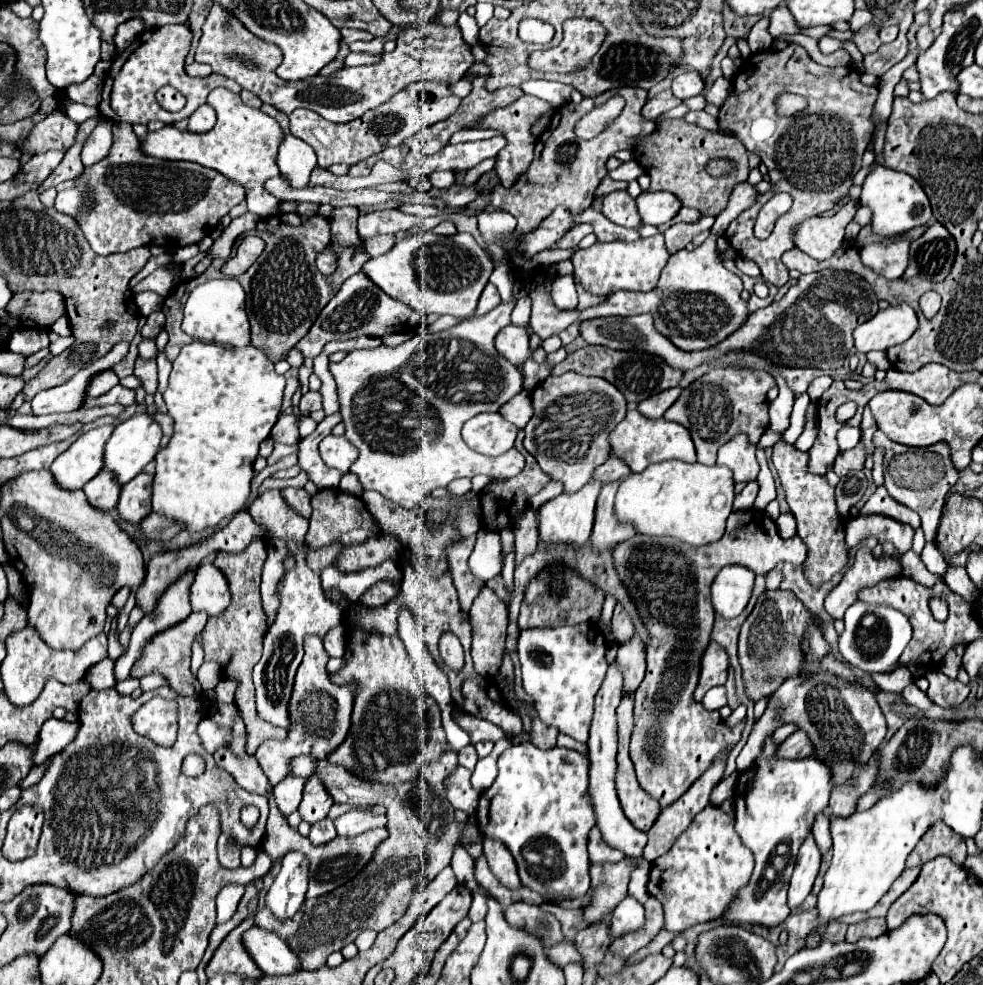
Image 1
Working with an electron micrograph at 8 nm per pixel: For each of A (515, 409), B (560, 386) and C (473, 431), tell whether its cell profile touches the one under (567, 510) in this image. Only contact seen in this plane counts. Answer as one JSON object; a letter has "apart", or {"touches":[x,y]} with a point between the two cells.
{"A":"apart","B":{"touches":[578,489]},"C":"apart"}

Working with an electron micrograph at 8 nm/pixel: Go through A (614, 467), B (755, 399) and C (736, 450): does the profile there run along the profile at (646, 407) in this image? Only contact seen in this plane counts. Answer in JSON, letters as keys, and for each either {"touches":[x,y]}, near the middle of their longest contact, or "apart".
{"A":"apart","B":{"touches":[673,403]},"C":"apart"}

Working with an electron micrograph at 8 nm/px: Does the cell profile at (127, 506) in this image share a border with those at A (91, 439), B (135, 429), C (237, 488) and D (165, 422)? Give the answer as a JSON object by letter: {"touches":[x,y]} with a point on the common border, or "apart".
{"A":"apart","B":{"touches":[131,479]},"C":{"touches":[151,494]},"D":"apart"}

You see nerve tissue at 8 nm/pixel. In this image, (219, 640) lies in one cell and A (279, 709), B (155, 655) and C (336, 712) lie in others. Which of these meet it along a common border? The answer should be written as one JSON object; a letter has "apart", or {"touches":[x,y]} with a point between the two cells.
{"A":{"touches":[254,688]},"B":{"touches":[205,625]},"C":{"touches":[269,739]}}

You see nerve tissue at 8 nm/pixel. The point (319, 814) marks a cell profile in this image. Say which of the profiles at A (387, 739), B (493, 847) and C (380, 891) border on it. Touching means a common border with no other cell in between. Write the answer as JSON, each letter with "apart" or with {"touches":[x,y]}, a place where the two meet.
{"A":"apart","B":"apart","C":{"touches":[324,788]}}

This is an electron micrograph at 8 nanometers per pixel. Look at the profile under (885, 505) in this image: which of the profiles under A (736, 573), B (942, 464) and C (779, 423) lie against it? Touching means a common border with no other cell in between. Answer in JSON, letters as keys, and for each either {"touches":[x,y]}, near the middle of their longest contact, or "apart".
{"A":"apart","B":{"touches":[903,505]},"C":"apart"}

